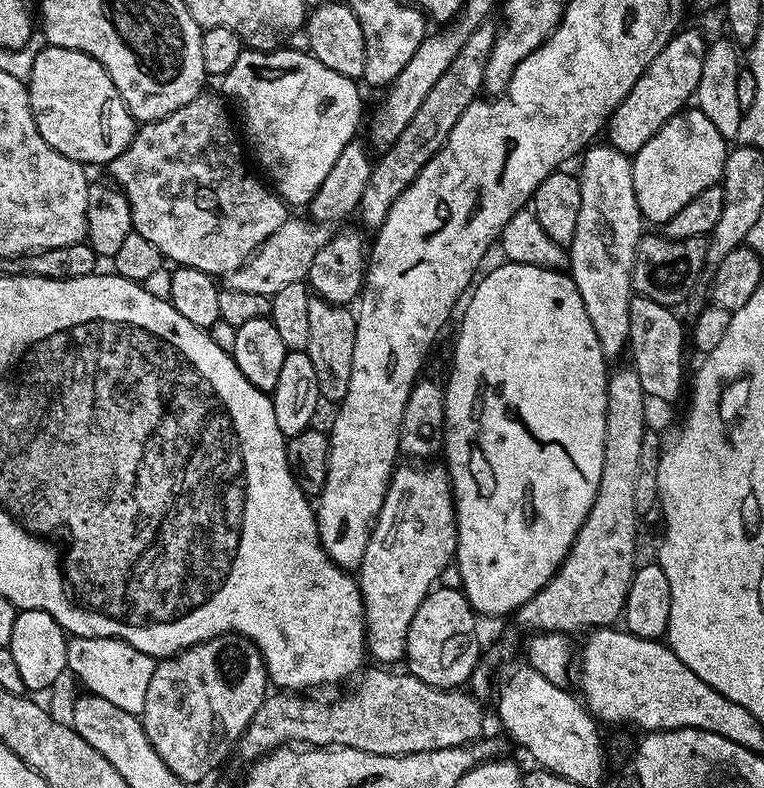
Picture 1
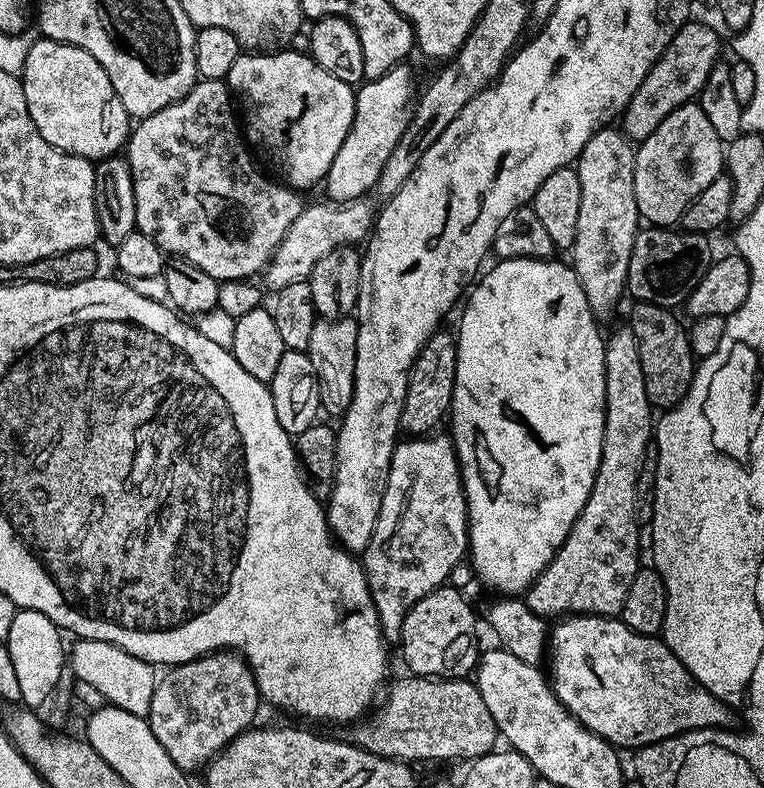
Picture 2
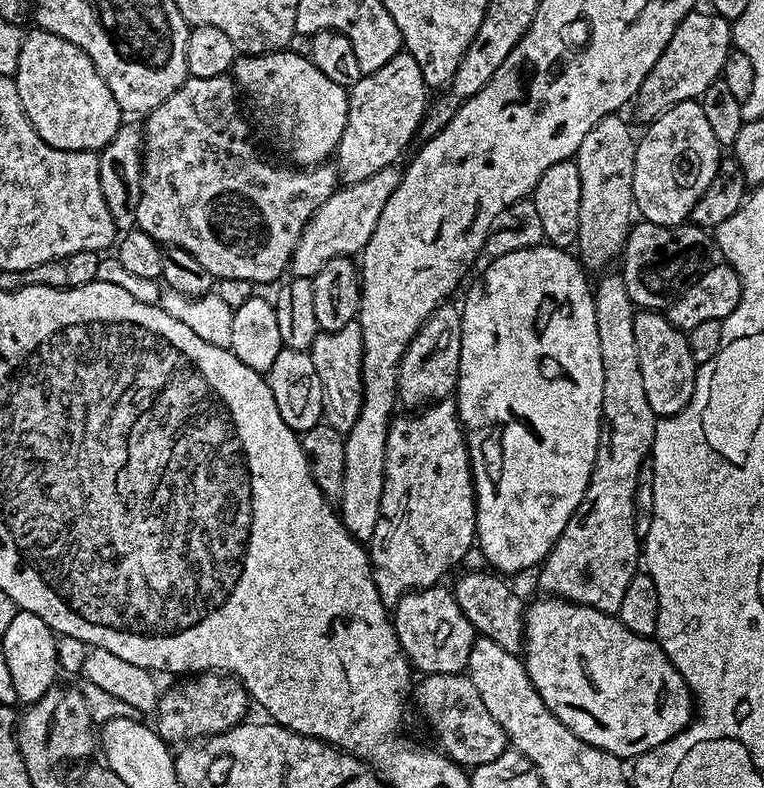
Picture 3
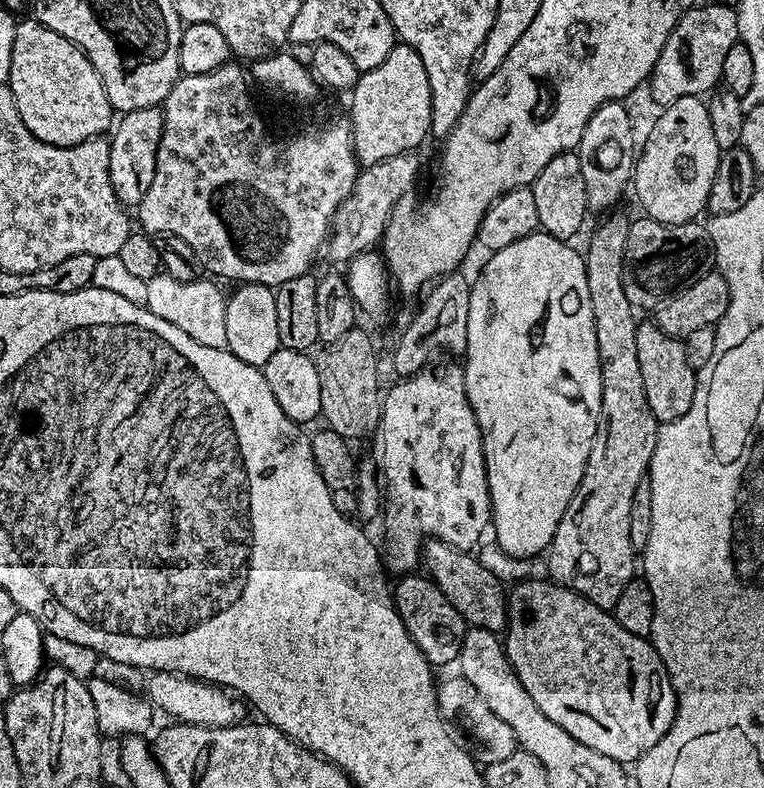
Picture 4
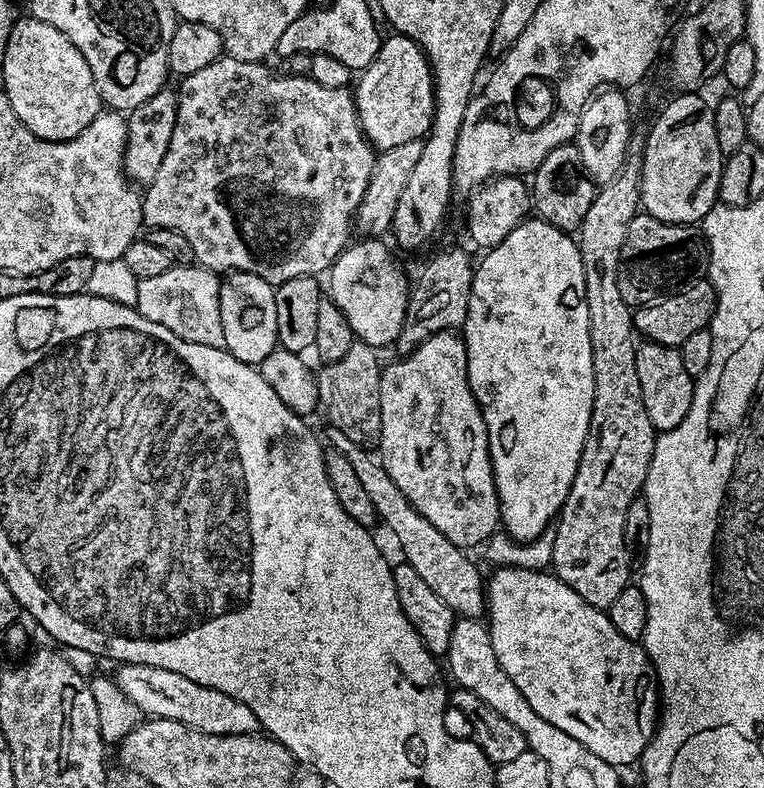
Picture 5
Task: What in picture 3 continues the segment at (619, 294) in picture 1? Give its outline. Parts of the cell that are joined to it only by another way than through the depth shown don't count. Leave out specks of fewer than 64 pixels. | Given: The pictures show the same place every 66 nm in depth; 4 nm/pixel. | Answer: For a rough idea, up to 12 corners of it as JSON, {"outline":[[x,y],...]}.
{"outline":[[602,118],[577,150],[576,244],[609,267],[634,223],[632,137]]}

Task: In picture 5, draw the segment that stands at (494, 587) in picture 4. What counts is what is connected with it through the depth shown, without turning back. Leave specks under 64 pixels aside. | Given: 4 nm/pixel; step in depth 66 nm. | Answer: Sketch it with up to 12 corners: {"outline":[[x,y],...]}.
{"outline":[[325,427],[403,559],[457,617],[480,620],[485,573],[394,486],[367,447]]}

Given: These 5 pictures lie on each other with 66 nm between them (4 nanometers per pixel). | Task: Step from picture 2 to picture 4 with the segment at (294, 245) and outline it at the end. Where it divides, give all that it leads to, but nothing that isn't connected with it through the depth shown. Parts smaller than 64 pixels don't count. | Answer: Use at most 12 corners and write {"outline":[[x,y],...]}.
{"outline":[[416,152],[367,165],[334,214],[326,252],[347,262],[383,241],[413,191]]}

